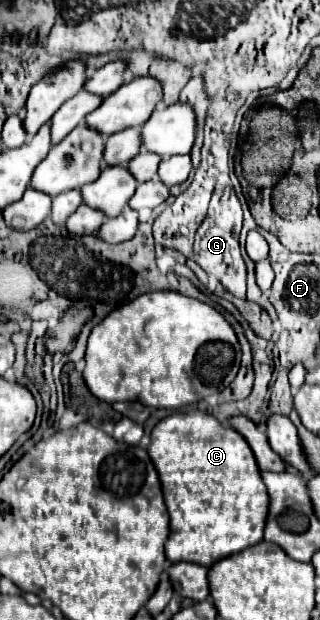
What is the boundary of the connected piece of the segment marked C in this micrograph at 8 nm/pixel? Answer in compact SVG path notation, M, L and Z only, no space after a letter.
M176 412L152 430L148 454L160 474L170 514L166 558L212 566L218 560L262 542L268 492L262 484L254 452L232 426L222 426L206 412Z

